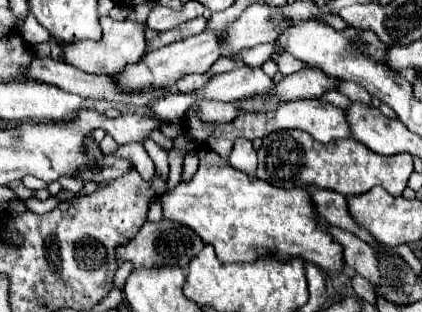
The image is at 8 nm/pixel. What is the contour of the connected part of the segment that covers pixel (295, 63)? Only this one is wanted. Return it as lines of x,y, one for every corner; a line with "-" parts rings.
281,50
281,54
279,54
279,58
277,58
277,64
279,64
279,70
281,70
281,74
293,74
293,72
297,72
297,70
301,70
305,64
301,62
301,60
297,60
297,58
293,58
291,54
287,54
285,50

